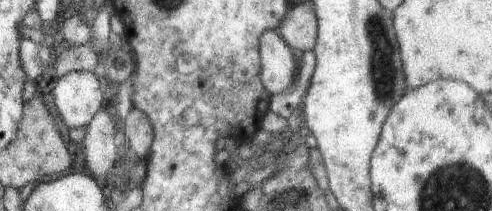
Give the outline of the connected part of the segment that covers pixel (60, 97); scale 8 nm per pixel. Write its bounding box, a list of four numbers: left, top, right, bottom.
[52,72,105,130]

